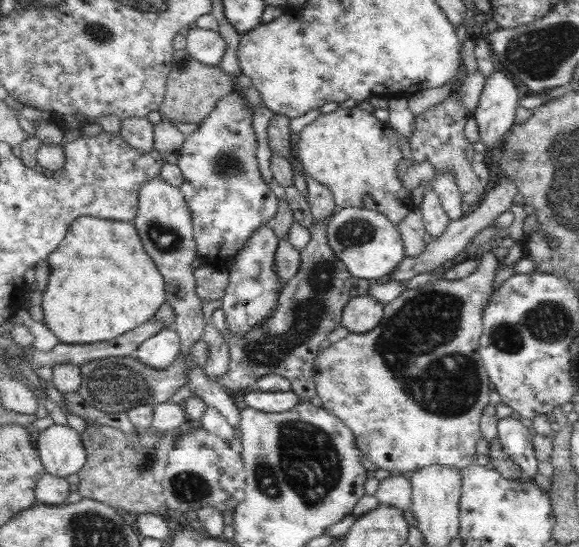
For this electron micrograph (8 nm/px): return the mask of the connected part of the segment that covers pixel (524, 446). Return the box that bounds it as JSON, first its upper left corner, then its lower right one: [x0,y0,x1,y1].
[499,416,537,481]

